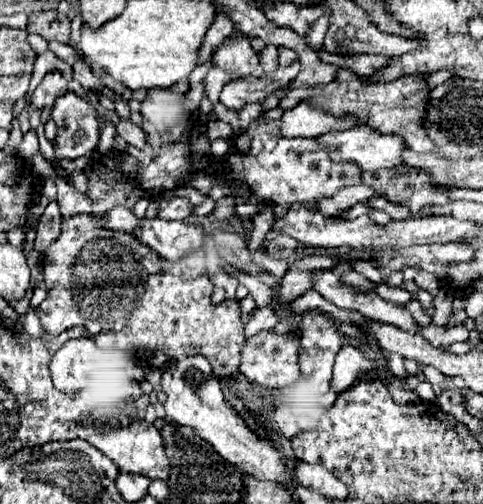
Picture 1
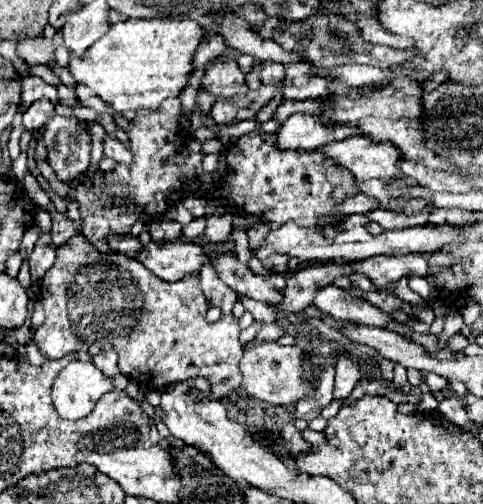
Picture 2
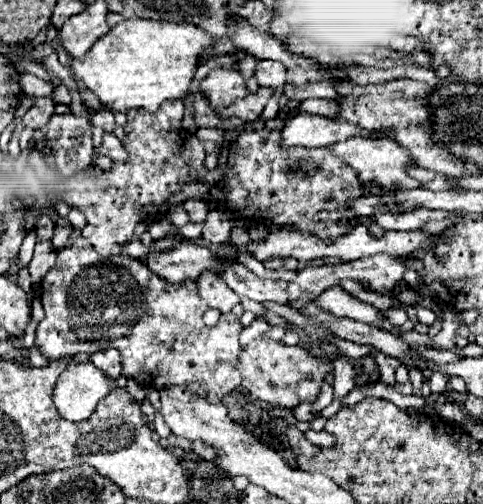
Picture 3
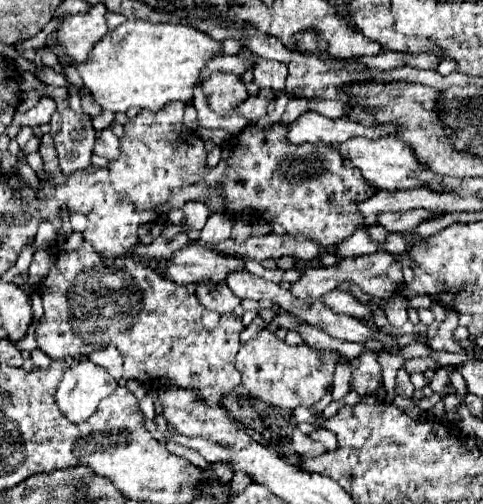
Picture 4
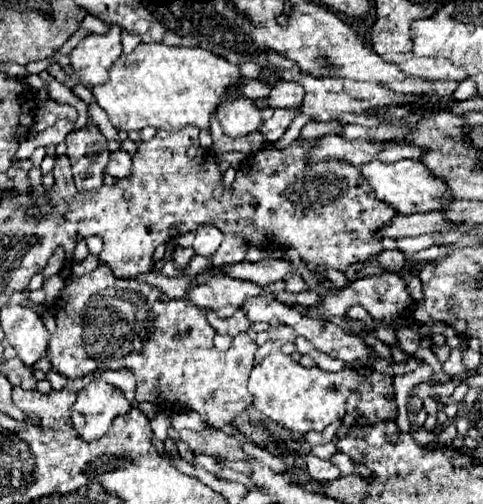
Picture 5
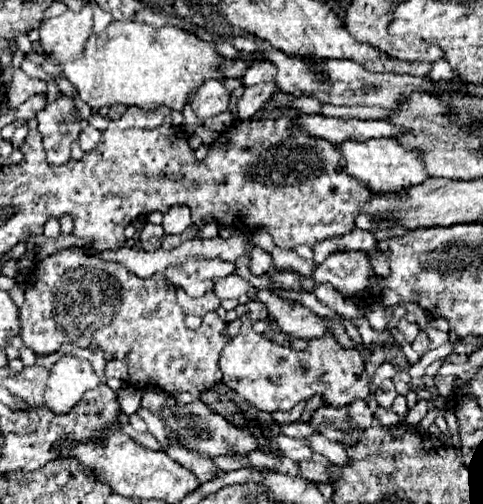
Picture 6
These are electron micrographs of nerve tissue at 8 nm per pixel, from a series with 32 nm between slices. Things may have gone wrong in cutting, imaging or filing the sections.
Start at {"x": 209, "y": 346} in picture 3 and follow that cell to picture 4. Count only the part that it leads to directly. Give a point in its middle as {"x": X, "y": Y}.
{"x": 157, "y": 326}

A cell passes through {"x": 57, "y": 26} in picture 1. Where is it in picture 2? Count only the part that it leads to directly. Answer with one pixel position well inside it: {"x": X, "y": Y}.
{"x": 33, "y": 51}

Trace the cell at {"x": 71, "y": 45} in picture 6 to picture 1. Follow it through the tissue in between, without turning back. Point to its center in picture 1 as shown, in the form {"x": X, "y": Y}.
{"x": 101, "y": 1}

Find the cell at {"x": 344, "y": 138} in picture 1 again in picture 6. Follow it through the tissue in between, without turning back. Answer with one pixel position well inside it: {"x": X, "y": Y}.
{"x": 388, "y": 167}

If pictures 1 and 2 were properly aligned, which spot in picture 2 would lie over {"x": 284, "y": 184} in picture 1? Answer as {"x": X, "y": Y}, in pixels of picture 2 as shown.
{"x": 276, "y": 198}

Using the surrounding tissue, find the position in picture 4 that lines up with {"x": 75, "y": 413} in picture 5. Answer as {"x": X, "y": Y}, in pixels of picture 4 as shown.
{"x": 63, "y": 393}

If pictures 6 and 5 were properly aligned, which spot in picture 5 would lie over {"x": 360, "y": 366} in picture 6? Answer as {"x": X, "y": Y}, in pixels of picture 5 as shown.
{"x": 391, "y": 387}

